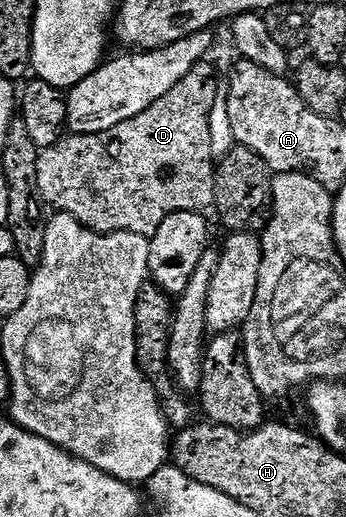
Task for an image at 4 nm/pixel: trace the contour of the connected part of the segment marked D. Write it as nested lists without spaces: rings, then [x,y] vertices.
[[[203,61],[184,77],[174,88],[168,90],[164,97],[160,97],[150,108],[145,109],[139,116],[131,120],[122,121],[115,128],[107,129],[100,133],[91,135],[67,134],[56,145],[41,148],[38,152],[38,164],[36,165],[36,177],[38,178],[38,193],[42,196],[43,204],[54,206],[55,212],[63,215],[76,217],[85,227],[98,231],[101,235],[107,235],[113,231],[127,231],[137,235],[153,237],[156,229],[160,229],[160,221],[177,211],[205,212],[205,207],[213,208],[214,201],[214,177],[216,174],[216,152],[212,145],[212,133],[210,132],[210,118],[216,101],[220,98],[220,87],[218,91],[218,71],[210,64],[210,61]]]

